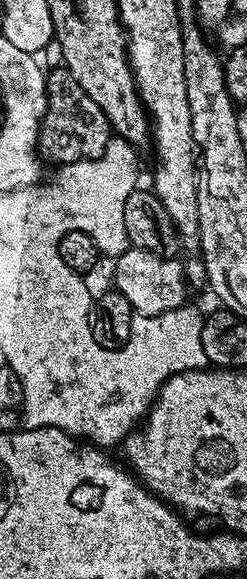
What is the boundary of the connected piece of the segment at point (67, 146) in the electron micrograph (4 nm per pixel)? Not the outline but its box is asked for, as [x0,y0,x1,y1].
[33,67,106,169]

